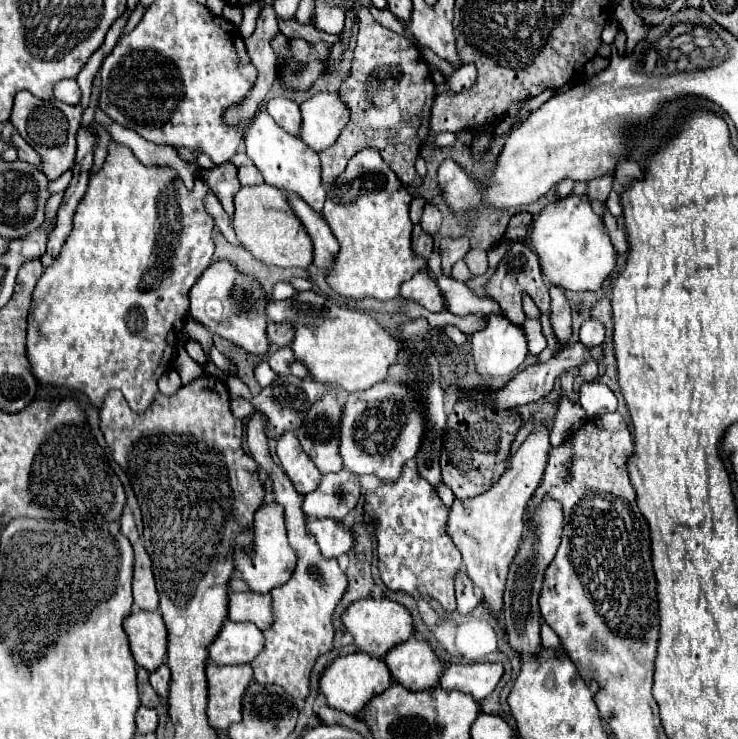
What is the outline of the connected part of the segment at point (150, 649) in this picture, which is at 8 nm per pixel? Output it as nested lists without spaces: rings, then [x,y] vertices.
[[[136,609],[124,621],[124,629],[136,663],[148,671],[156,671],[164,663],[168,651],[168,631],[162,613]]]

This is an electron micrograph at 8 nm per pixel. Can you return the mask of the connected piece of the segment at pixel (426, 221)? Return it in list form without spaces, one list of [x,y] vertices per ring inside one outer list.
[[[426,203],[420,223],[422,223],[424,231],[428,231],[428,233],[432,233],[432,235],[434,235],[434,233],[438,233],[438,229],[440,229],[440,223],[442,223],[440,209],[438,209],[434,203]]]

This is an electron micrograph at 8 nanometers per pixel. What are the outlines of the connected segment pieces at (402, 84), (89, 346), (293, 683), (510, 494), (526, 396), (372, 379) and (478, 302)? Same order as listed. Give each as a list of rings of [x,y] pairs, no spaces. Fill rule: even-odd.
[[[366,7],[358,9],[358,19],[360,33],[352,71],[340,87],[340,95],[350,107],[350,121],[336,143],[328,147],[328,151],[320,153],[324,185],[332,185],[358,151],[376,147],[402,183],[416,189],[422,183],[422,177],[414,169],[414,159],[418,157],[420,145],[430,131],[430,109],[436,97],[434,81],[428,65],[410,39],[376,23]]]
[[[116,141],[108,143],[108,155],[106,155],[104,163],[98,171],[94,171],[90,175],[88,189],[72,215],[72,231],[70,231],[68,239],[64,241],[60,255],[56,257],[56,261],[50,267],[44,269],[44,273],[34,289],[32,307],[28,313],[28,359],[32,363],[32,371],[38,377],[38,383],[42,383],[42,385],[66,385],[72,389],[86,391],[86,395],[90,397],[90,401],[98,409],[100,409],[100,403],[104,401],[104,395],[108,393],[108,389],[120,389],[124,393],[130,409],[136,413],[144,413],[152,405],[152,399],[158,393],[156,383],[158,383],[160,375],[164,375],[172,369],[172,349],[176,345],[178,335],[182,333],[184,317],[186,317],[188,307],[190,307],[188,293],[190,293],[192,285],[198,281],[198,277],[202,275],[204,267],[208,267],[208,263],[212,261],[214,219],[212,219],[212,215],[208,215],[208,211],[204,207],[204,197],[208,195],[208,191],[210,191],[210,187],[200,177],[200,169],[196,169],[196,173],[194,173],[194,189],[188,191],[186,185],[182,183],[180,175],[174,169],[170,169],[170,167],[146,167],[134,157],[134,153],[126,145],[116,143]]]
[[[254,411],[252,419],[248,421],[246,441],[250,445],[252,457],[260,463],[264,471],[270,473],[270,479],[274,483],[274,501],[278,501],[286,511],[288,539],[298,553],[298,563],[290,581],[270,591],[274,601],[276,621],[270,629],[264,631],[266,645],[264,645],[264,651],[252,661],[252,669],[254,669],[254,681],[276,683],[284,687],[294,699],[306,699],[310,693],[310,673],[318,657],[324,653],[330,653],[334,647],[332,613],[336,605],[342,601],[344,591],[348,589],[348,575],[340,569],[336,559],[322,557],[316,541],[308,533],[306,515],[302,511],[304,495],[298,493],[292,481],[288,479],[288,475],[274,465],[268,453],[268,439],[266,439],[264,427],[266,427],[266,419],[258,411]]]
[[[546,423],[538,425],[516,449],[512,455],[510,467],[502,473],[500,481],[488,491],[472,497],[472,499],[454,499],[446,523],[446,533],[452,543],[460,549],[464,567],[474,585],[482,591],[482,601],[490,607],[492,617],[500,617],[504,583],[508,575],[508,567],[518,551],[518,545],[524,535],[524,511],[534,491],[538,489],[550,451],[550,429]]]
[[[572,343],[570,349],[562,349],[558,355],[554,355],[552,359],[548,359],[548,361],[544,361],[544,363],[536,361],[534,365],[530,365],[530,367],[526,367],[522,373],[518,373],[506,387],[502,387],[502,389],[498,389],[498,391],[492,391],[492,393],[488,395],[488,407],[512,409],[512,407],[522,407],[522,405],[540,401],[542,397],[546,397],[546,395],[552,391],[554,381],[558,379],[560,373],[564,373],[564,371],[570,369],[570,367],[580,367],[586,359],[588,359],[588,361],[590,361],[590,359],[592,359],[592,361],[600,361],[600,357],[602,357],[602,349],[600,349],[600,347],[594,347],[594,349],[590,347],[590,349],[586,349],[582,343]]]
[[[304,291],[284,301],[272,301],[272,307],[268,307],[268,321],[292,323],[296,329],[292,349],[296,357],[310,367],[312,379],[318,383],[336,383],[348,393],[370,389],[384,381],[388,377],[388,367],[398,359],[400,341],[376,319],[368,313],[340,307],[314,291]]]
[[[436,249],[432,251],[432,255],[428,259],[428,265],[436,273],[436,277],[438,277],[438,287],[442,291],[444,301],[446,301],[446,309],[452,311],[454,315],[478,313],[478,315],[490,317],[492,311],[502,311],[496,301],[486,299],[486,297],[480,297],[470,287],[466,287],[464,283],[454,281],[450,277],[444,277],[442,271],[440,271],[440,255],[438,255]]]

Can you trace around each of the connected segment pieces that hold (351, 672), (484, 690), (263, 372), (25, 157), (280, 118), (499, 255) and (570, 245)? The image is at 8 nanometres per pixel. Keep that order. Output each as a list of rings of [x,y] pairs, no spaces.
[[[352,653],[338,657],[320,677],[320,693],[326,695],[326,701],[330,707],[340,709],[350,715],[360,715],[362,709],[368,705],[368,701],[388,689],[392,683],[392,673],[384,659],[370,657],[366,653]]]
[[[470,663],[470,665],[450,665],[446,667],[440,687],[470,693],[476,701],[488,697],[504,675],[500,663]]]
[[[262,361],[262,363],[256,367],[256,377],[258,377],[258,383],[264,388],[272,379],[276,379],[278,375],[270,369],[270,365],[268,365],[266,361]]]
[[[18,133],[12,135],[12,141],[14,141],[14,147],[16,147],[16,151],[18,151],[18,159],[20,159],[20,161],[28,161],[28,163],[32,163],[32,165],[40,165],[40,155],[36,155],[28,145],[20,143],[20,135],[18,135]]]
[[[274,97],[270,101],[266,101],[266,111],[270,113],[270,117],[290,135],[298,137],[300,135],[300,105],[292,99],[286,97]]]
[[[510,241],[502,242],[487,253],[489,268],[496,268],[497,264],[507,253],[508,247],[511,243],[512,242]]]
[[[570,193],[560,203],[542,209],[532,225],[530,245],[538,253],[544,277],[566,291],[598,291],[616,267],[616,251],[600,215],[590,207],[586,195]]]

